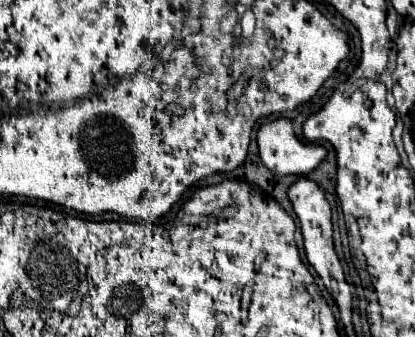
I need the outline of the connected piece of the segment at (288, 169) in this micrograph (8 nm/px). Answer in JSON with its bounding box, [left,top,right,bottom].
[257,117,327,175]

